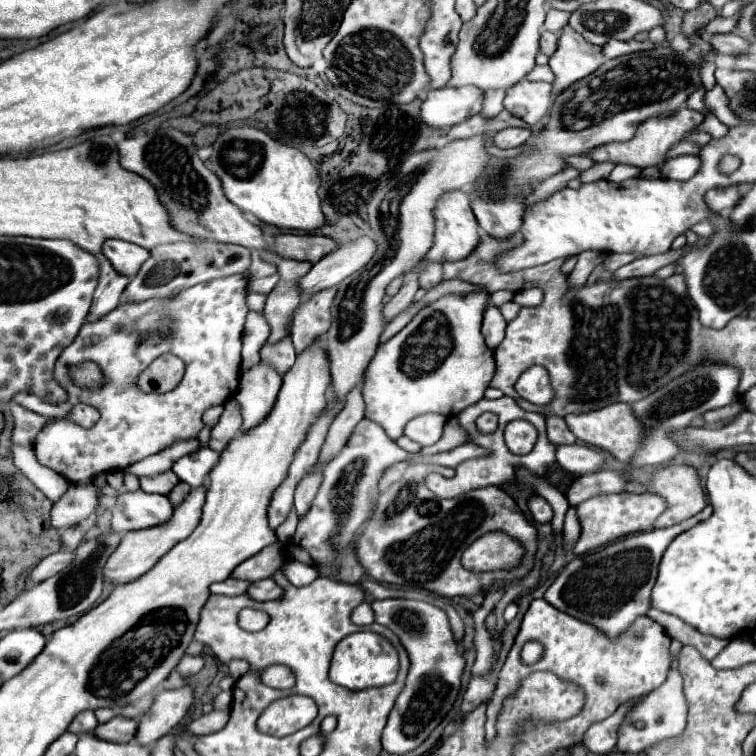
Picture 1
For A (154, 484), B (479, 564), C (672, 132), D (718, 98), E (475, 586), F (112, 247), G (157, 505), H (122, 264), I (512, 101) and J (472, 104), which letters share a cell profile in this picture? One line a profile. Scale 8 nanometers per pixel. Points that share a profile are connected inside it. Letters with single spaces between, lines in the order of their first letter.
A
B
C
D
E
F H
G
I
J

